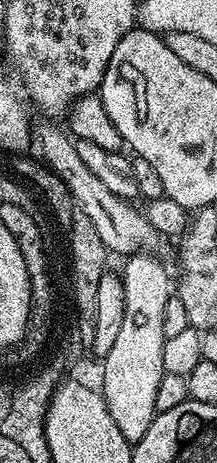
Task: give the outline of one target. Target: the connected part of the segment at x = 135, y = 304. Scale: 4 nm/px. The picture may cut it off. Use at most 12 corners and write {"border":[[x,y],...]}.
{"border":[[152,254],[122,271],[126,308],[102,395],[124,438],[156,417],[162,318],[174,295]]}

